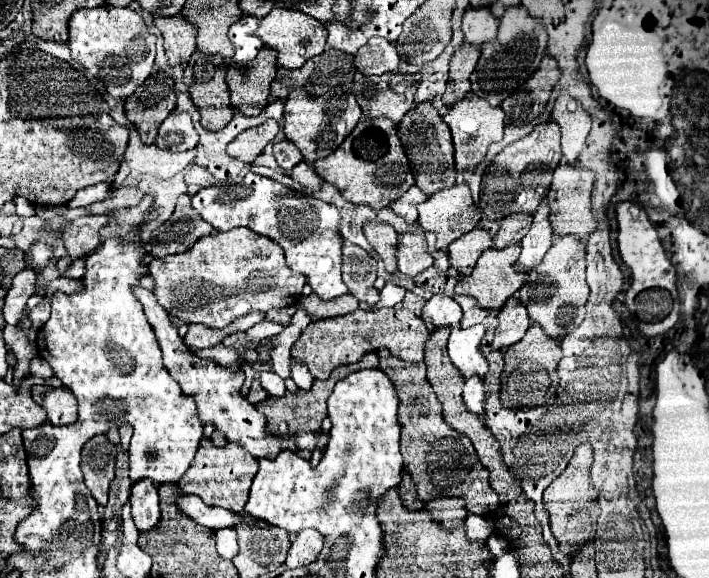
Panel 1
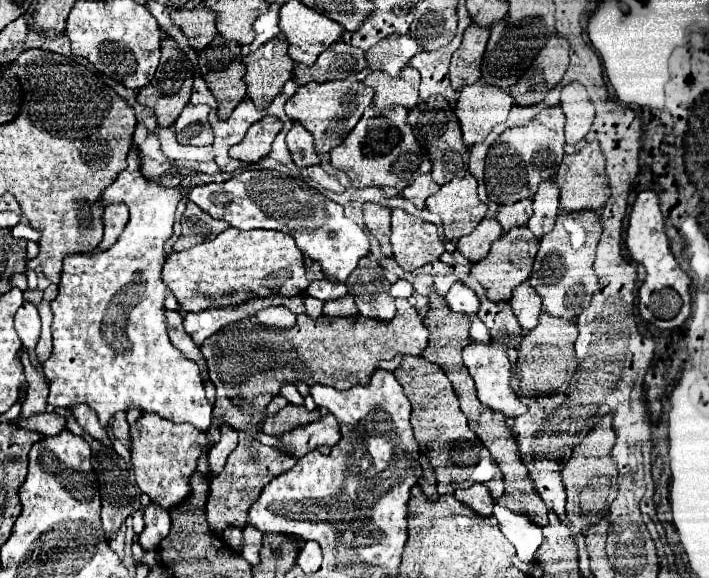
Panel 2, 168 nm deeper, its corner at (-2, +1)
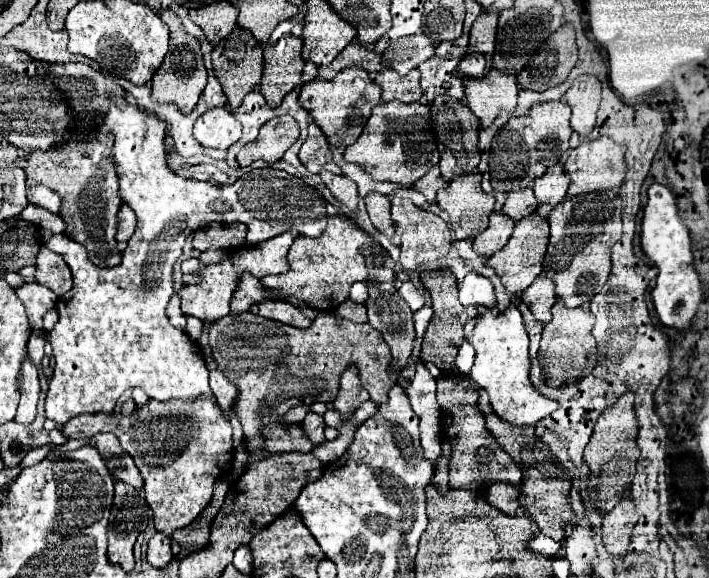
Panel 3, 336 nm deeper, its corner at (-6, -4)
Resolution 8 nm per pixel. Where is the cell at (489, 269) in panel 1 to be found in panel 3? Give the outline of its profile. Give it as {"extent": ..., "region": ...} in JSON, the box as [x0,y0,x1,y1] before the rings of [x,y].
{"extent":[486,215,550,295],"region":[[[538,215],[520,219],[516,223],[514,233],[508,239],[508,243],[486,261],[486,265],[492,267],[496,271],[496,275],[502,279],[502,285],[506,287],[508,295],[522,293],[540,275],[540,271],[542,271],[542,259],[544,259],[546,245],[548,245],[548,233],[550,233],[548,221],[540,219]]]}

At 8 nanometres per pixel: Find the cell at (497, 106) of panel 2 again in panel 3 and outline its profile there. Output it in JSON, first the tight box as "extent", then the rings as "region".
{"extent":[466,69,518,125],"region":[[[490,69],[490,73],[482,79],[466,81],[466,103],[474,115],[480,115],[482,125],[486,125],[486,115],[498,115],[500,111],[514,113],[518,101],[518,85],[514,75],[506,75],[502,71]]]}

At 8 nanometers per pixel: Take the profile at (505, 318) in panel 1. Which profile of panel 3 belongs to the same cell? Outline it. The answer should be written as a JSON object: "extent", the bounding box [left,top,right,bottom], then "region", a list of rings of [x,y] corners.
{"extent":[520,275,556,325],"region":[[[540,275],[528,289],[524,289],[520,301],[526,303],[526,307],[530,307],[530,311],[532,311],[532,315],[534,315],[536,321],[540,321],[542,325],[546,325],[552,319],[550,309],[556,303],[554,283],[550,279],[546,279],[546,277]]]}

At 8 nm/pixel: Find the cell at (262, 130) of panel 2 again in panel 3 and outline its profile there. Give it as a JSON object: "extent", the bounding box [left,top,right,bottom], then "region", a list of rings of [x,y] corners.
{"extent":[236,115,298,167],"region":[[[290,115],[274,117],[260,127],[258,137],[236,155],[236,161],[240,167],[248,167],[256,159],[274,163],[282,159],[284,151],[298,139],[298,133],[298,123]]]}

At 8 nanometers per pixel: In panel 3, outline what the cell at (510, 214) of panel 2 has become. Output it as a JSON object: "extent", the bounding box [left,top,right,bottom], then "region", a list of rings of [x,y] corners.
{"extent":[502,187,538,221],"region":[[[526,187],[524,191],[518,191],[518,193],[510,193],[506,197],[506,203],[502,207],[502,213],[508,215],[512,221],[520,221],[528,215],[534,215],[536,213],[536,207],[538,207],[538,201],[532,193],[530,187]]]}

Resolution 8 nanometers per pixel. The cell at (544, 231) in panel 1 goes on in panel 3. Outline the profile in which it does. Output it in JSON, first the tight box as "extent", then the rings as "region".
{"extent":[532,163,568,219],"region":[[[558,163],[558,165],[550,167],[546,171],[546,175],[532,185],[532,191],[538,199],[536,215],[548,219],[552,207],[556,207],[556,203],[560,203],[560,199],[566,197],[566,189],[568,189],[568,179],[564,175],[562,165]]]}

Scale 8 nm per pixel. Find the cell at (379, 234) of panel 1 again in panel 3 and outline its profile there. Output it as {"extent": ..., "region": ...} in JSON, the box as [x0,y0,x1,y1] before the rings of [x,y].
{"extent":[366,193,394,237],"region":[[[370,193],[366,197],[366,209],[368,209],[372,225],[386,237],[392,237],[394,227],[392,227],[392,219],[390,219],[390,199],[380,193]]]}

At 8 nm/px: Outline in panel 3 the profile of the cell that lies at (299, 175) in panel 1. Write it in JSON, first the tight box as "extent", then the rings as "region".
{"extent":[320,171,358,211],"region":[[[322,171],[320,177],[322,177],[324,185],[332,191],[332,195],[344,207],[348,207],[350,211],[356,211],[356,207],[358,207],[358,191],[356,191],[356,183],[354,181],[350,181],[348,177],[342,177],[342,175],[328,173],[328,171]]]}

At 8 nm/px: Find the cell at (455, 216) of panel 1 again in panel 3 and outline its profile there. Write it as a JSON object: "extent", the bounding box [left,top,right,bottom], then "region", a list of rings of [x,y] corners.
{"extent":[436,175,494,239],"region":[[[462,175],[438,191],[436,205],[448,213],[456,239],[466,239],[488,227],[494,197],[480,189],[480,175]]]}

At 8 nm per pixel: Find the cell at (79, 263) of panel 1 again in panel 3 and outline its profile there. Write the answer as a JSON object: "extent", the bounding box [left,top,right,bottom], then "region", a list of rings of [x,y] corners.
{"extent":[116,205,136,243],"region":[[[122,205],[120,213],[118,213],[118,233],[116,233],[116,241],[118,243],[126,243],[132,237],[134,229],[136,229],[136,215],[132,213],[130,207]]]}

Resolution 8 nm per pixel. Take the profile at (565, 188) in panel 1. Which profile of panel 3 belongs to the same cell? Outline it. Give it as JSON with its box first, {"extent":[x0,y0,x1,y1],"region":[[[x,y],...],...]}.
{"extent":[564,137,626,195],"region":[[[600,137],[590,143],[582,143],[576,149],[568,151],[568,159],[564,163],[564,173],[570,179],[568,193],[570,195],[582,195],[582,193],[592,193],[592,191],[612,191],[620,189],[626,173],[626,163],[624,163],[624,147],[614,143],[610,137]]]}

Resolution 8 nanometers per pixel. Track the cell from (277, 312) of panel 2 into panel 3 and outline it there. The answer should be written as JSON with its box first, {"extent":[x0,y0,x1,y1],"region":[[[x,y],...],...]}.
{"extent":[260,301,310,329],"region":[[[286,301],[260,303],[260,317],[274,319],[274,321],[280,321],[280,323],[288,323],[288,325],[300,327],[300,329],[306,329],[310,325],[310,321],[294,305],[286,303]]]}

